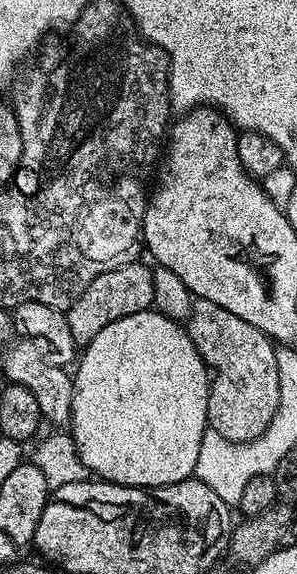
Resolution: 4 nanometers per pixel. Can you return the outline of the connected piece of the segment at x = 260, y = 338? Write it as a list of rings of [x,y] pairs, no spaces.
[[[203,298],[195,301],[192,312],[184,325],[196,352],[200,352],[200,356],[206,362],[206,369],[211,373],[208,416],[206,417],[209,429],[220,432],[220,436],[224,436],[230,442],[247,444],[253,442],[268,428],[278,407],[280,380],[276,372],[275,343],[264,332],[260,332],[260,328],[252,328],[248,320],[240,320],[240,316],[232,316],[232,312],[220,308],[220,304],[212,304],[212,300]]]

